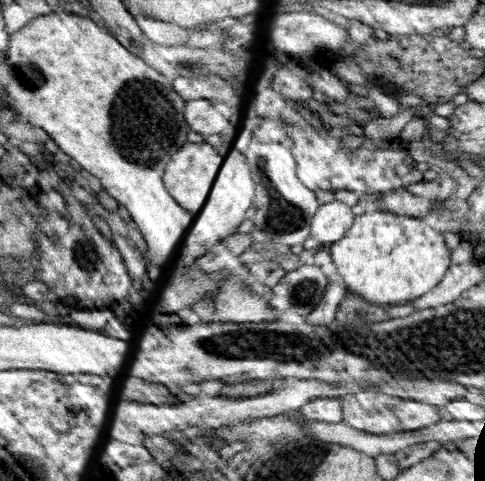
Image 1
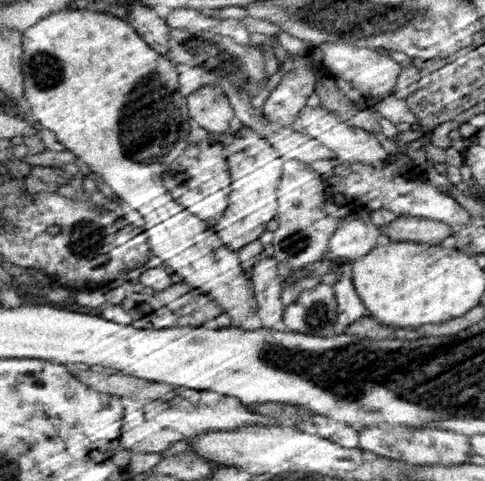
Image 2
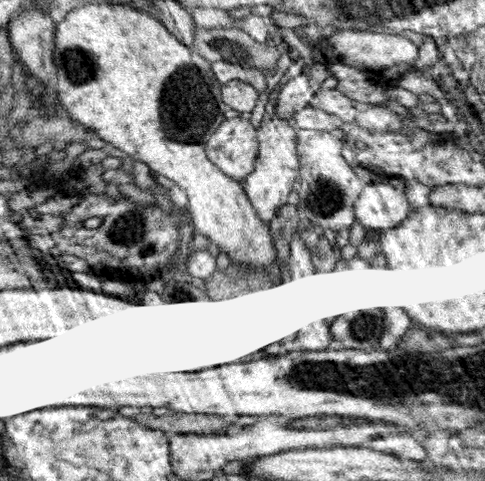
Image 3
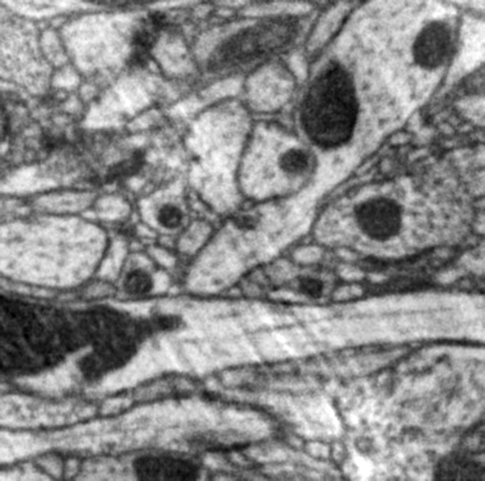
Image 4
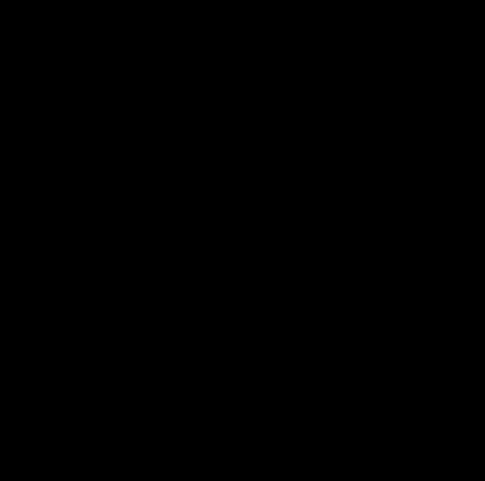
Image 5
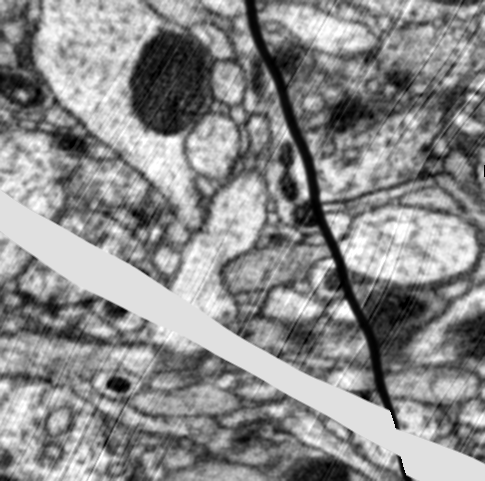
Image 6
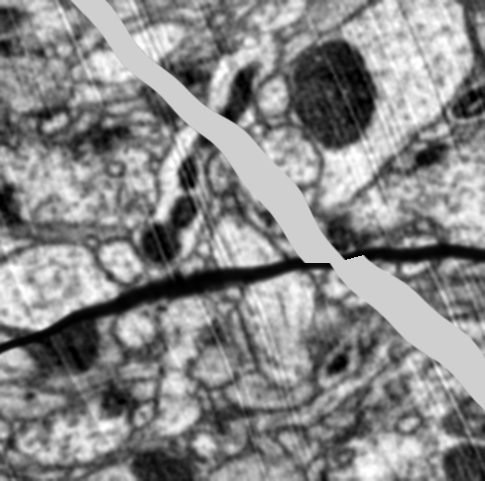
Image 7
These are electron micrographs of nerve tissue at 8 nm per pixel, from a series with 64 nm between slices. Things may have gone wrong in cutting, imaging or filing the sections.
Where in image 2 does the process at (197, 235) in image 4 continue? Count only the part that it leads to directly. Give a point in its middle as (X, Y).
(269, 288)

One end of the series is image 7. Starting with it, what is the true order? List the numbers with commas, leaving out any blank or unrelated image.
7, 6, 1, 3, 2, 4

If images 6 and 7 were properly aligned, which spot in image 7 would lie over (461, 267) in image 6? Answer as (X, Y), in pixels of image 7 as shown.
(1, 321)

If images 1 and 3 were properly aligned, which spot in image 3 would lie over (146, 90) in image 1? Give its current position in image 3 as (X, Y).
(192, 73)

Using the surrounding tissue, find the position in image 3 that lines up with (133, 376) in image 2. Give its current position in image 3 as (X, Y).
(179, 412)

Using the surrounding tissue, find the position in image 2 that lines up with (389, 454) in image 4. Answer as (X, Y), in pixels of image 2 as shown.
(64, 463)

